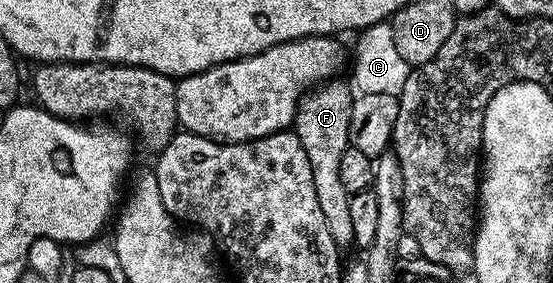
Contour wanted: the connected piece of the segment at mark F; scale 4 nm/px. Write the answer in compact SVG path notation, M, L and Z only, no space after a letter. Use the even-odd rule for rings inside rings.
M340 82L319 84L305 94L296 110L294 130L298 141L302 141L302 149L306 149L306 157L310 157L310 173L314 173L314 193L318 193L318 206L322 209L322 217L326 217L326 229L330 229L330 237L334 237L337 247L347 249L354 244L354 228L350 218L350 195L342 185L339 167L342 153L346 153L350 145L350 109L354 91L348 83L349 88Z

